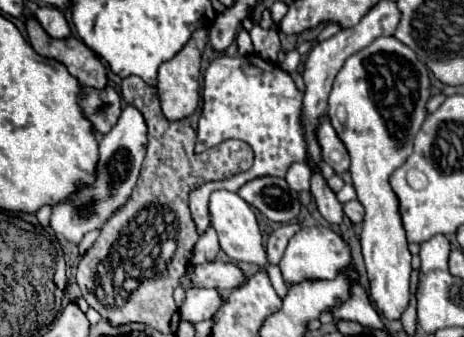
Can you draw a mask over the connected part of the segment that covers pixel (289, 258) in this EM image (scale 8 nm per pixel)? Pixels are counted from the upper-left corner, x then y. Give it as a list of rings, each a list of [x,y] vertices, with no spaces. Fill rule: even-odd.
[[[311,226],[311,228],[301,228],[287,244],[287,250],[279,262],[279,268],[283,272],[283,280],[287,282],[287,286],[297,284],[299,280],[331,280],[335,278],[341,270],[347,270],[351,266],[351,250],[349,246],[343,242],[343,238],[339,234],[335,234],[329,228],[323,226]]]

